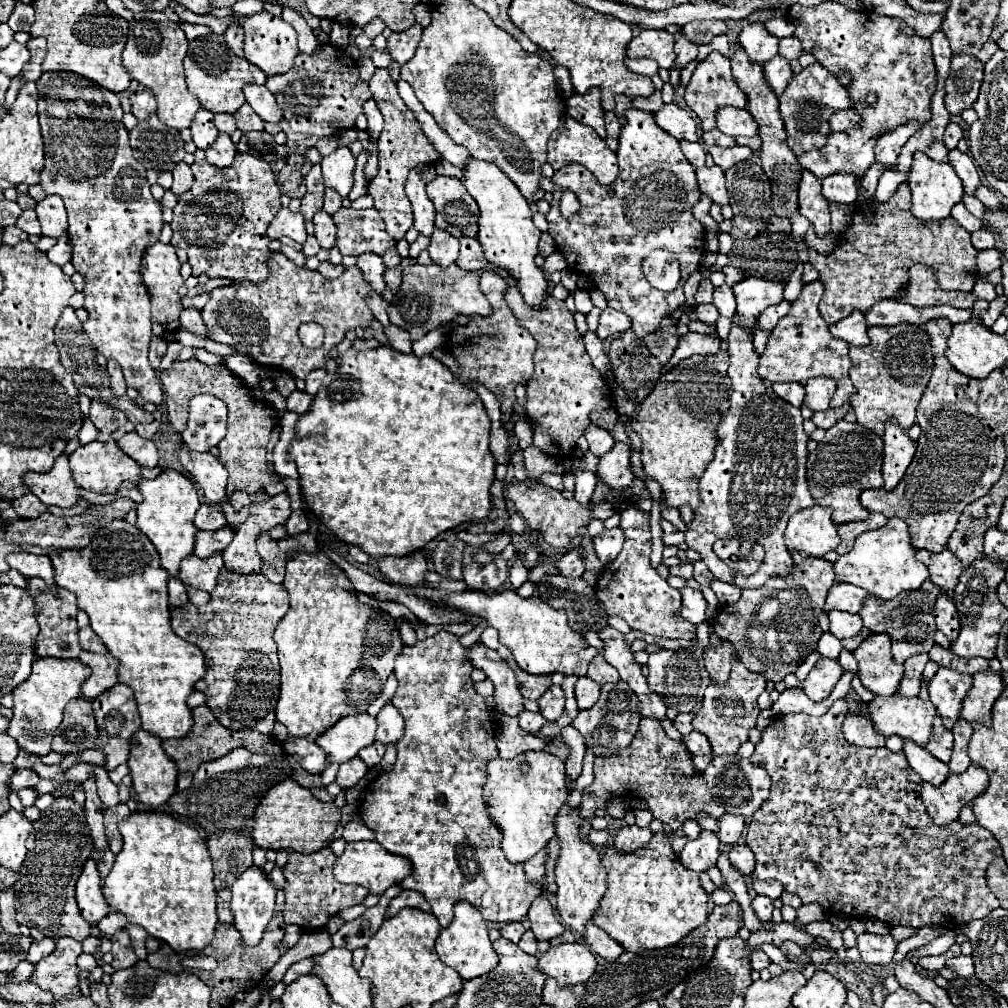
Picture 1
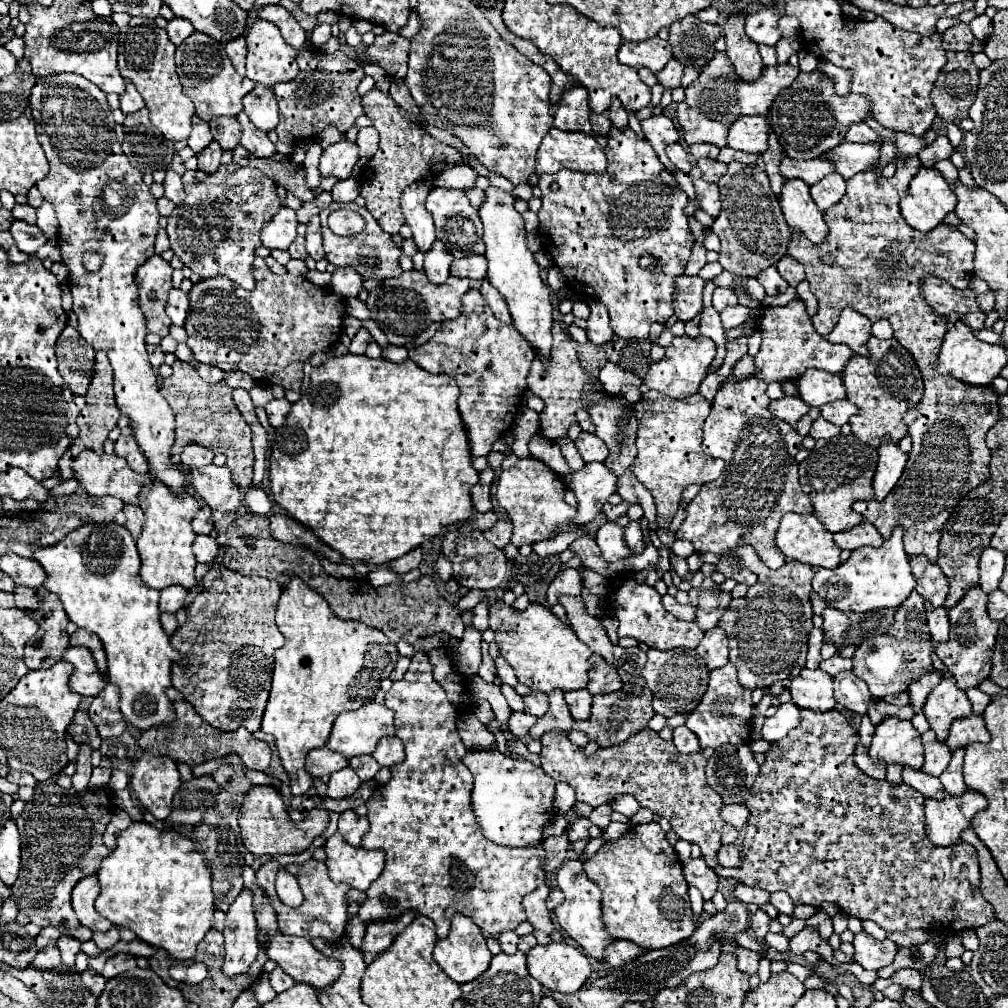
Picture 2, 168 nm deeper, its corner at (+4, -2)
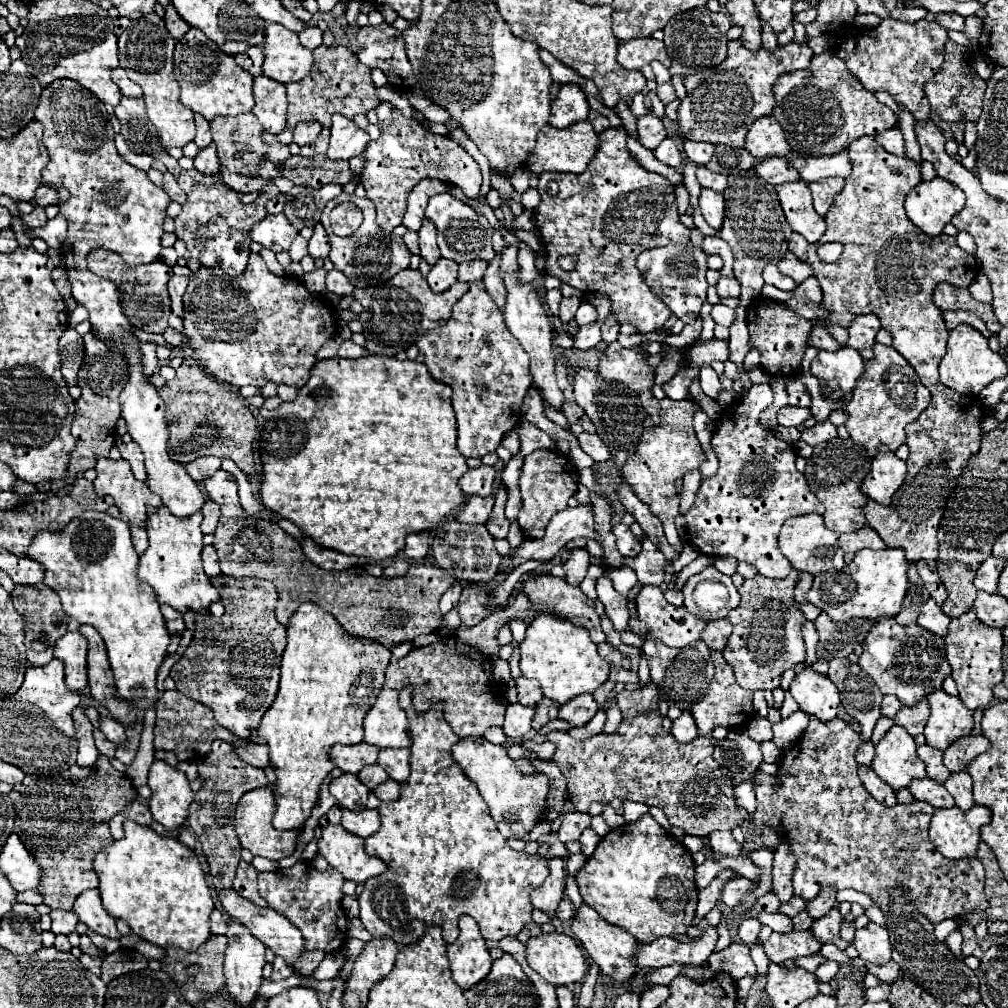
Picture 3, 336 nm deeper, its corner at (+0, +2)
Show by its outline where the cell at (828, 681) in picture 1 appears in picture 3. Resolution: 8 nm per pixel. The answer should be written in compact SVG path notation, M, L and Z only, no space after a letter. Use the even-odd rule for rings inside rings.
M809 666L793 678L789 692L805 714L817 716L821 722L829 722L837 716L839 692L835 684Z

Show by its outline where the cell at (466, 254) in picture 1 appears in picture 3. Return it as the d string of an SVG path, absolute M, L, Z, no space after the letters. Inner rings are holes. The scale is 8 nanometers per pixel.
M471 260L471 262L463 262L459 264L459 282L477 282L483 278L485 274L485 268L487 268L487 262L483 260Z

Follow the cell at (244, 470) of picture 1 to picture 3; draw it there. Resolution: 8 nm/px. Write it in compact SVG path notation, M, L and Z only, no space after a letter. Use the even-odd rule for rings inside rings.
M189 356L183 358L183 364L177 368L175 380L165 382L165 386L159 388L159 396L165 402L169 426L167 452L171 454L171 460L185 464L199 456L217 456L221 460L231 458L247 476L257 474L251 446L257 434L257 420L243 396L219 388L217 380L203 374L197 360Z

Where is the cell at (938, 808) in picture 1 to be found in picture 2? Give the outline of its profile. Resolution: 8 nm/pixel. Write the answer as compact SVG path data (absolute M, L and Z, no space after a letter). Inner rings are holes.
M965 790L963 796L943 800L925 800L925 832L937 846L949 846L959 842L961 830L971 824L971 818L987 806L981 792Z

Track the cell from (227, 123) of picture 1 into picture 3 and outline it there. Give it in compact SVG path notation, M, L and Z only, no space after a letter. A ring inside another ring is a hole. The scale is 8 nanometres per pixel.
M253 112L239 114L239 116L219 116L219 118L211 120L211 134L213 134L213 142L217 146L217 158L219 158L221 166L225 166L229 172L235 172L235 174L247 176L247 178L255 178L259 174L257 168L267 160L265 158L267 144L263 142L265 130Z

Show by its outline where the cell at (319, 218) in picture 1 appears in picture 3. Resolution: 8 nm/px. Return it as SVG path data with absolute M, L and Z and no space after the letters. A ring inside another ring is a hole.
M321 224L313 228L313 236L309 240L309 256L315 260L317 258L325 260L329 256L329 236Z

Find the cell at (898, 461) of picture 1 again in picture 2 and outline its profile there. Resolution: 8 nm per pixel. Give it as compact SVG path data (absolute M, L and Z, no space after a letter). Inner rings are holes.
M883 442L879 446L879 460L877 460L877 470L873 478L873 490L875 490L875 500L883 500L893 486L897 484L905 462L909 454L903 452L895 442Z

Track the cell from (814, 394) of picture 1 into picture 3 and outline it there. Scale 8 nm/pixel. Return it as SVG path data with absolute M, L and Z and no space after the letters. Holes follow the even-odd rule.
M843 346L835 352L819 350L815 360L811 362L811 374L821 380L835 380L839 382L841 392L849 394L857 382L857 378L863 374L863 360L857 350Z

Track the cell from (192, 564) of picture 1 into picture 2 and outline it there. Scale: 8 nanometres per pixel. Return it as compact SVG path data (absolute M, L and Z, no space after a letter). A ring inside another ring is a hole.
M169 586L161 590L161 600L159 600L159 608L161 612L177 612L179 608L183 608L185 598L191 590L183 588L183 586Z

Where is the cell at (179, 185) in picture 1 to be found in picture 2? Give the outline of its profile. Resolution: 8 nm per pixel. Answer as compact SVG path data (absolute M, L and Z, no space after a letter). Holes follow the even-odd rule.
M167 170L167 178L165 178L165 182L163 182L163 188L165 188L165 196L167 196L169 200L173 200L175 204L181 204L181 202L183 202L185 192L183 192L181 176L179 176L177 172Z

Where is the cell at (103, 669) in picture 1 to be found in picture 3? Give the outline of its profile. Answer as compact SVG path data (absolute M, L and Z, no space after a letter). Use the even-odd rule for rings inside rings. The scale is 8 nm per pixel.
M67 632L55 644L55 658L61 658L65 664L65 686L69 690L87 690L87 642L79 632Z

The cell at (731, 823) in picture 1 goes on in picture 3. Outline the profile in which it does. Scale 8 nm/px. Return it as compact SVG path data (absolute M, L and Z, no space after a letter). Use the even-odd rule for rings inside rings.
M747 778L739 786L735 786L735 802L743 806L749 814L755 812L757 800L755 800L755 788L753 788L753 778Z

